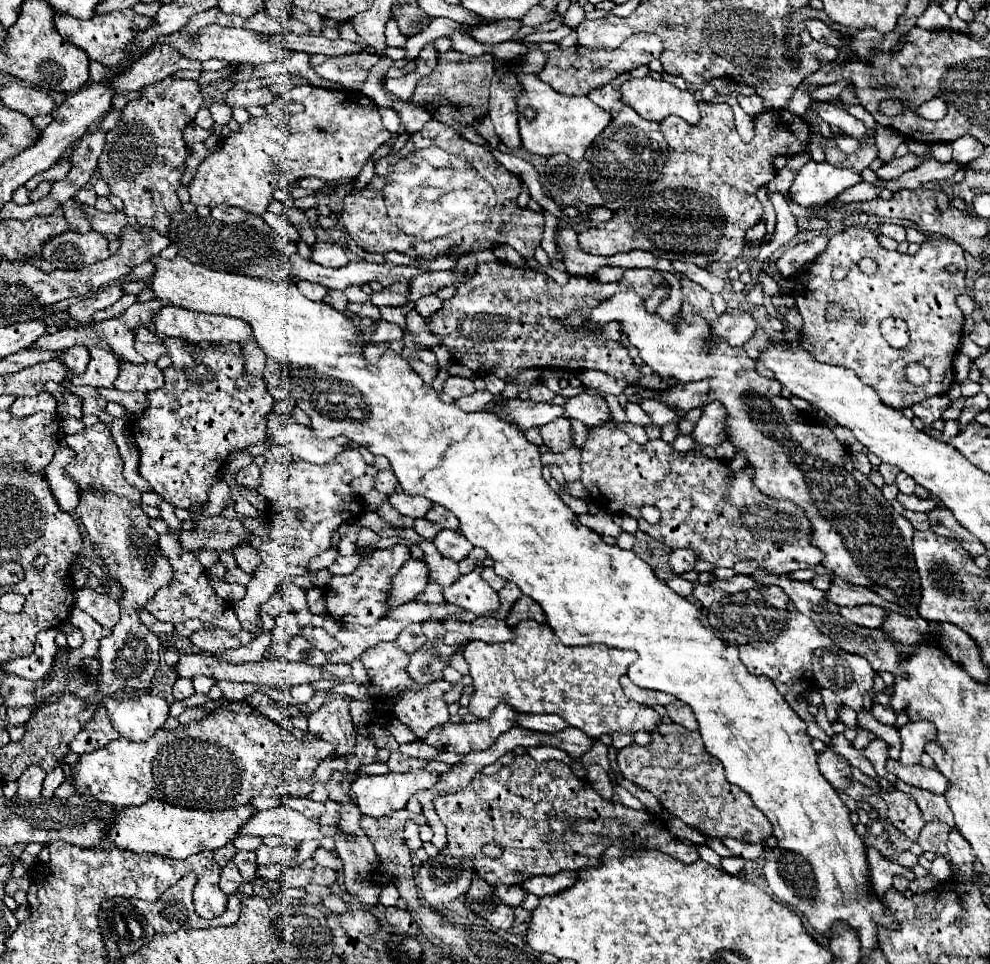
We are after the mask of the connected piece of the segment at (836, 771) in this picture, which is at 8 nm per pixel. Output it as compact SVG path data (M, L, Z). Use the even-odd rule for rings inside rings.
M827 749L823 753L819 753L819 769L821 775L835 787L841 791L849 791L851 797L859 797L861 791L865 791L865 787L861 787L857 781L853 781L851 775L851 765L845 757L839 757L835 751Z

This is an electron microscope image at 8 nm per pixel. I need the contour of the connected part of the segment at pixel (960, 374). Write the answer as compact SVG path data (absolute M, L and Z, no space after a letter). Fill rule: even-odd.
M957 353L955 359L953 359L953 371L955 371L955 379L957 381L965 381L967 375L969 375L969 369L971 369L971 359L963 353Z

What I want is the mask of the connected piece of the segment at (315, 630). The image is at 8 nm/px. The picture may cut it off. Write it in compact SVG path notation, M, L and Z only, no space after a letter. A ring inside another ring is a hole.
M313 625L305 627L305 629L301 631L301 635L303 635L309 643L313 643L319 651L323 651L323 653L331 653L331 651L335 651L337 647L341 647L339 641L329 635L325 629L319 629L319 627L313 627Z

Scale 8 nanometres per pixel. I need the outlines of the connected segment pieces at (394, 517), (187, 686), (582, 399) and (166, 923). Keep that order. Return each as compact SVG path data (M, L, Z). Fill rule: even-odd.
M391 503L379 505L379 507L377 507L377 513L379 513L387 523L391 523L391 525L395 525L395 527L413 527L413 523L415 523L415 519L409 519L409 517L405 517L405 515L401 515L397 509L393 509Z
M179 677L173 685L173 697L175 701L183 701L187 697L191 697L195 693L193 685L191 685L191 679L185 679L185 677Z
M579 393L571 399L567 399L567 403L563 407L565 407L567 419L571 419L571 417L579 419L587 427L595 427L595 425L601 425L605 421L611 421L609 405L601 395Z
M187 871L173 887L169 887L161 895L161 899L157 903L147 903L147 901L139 901L139 899L129 899L129 901L141 911L141 915L145 917L145 921L157 933L175 933L179 929L189 929L189 927L193 927L193 929L205 929L205 927L219 927L219 925L233 925L233 923L237 923L239 913L241 913L241 909L239 909L241 907L241 901L239 901L239 897L235 893L229 895L229 905L227 905L227 909L225 909L223 915L213 917L213 919L201 919L193 911L193 903L191 903L191 895L189 895L189 889L193 889L193 887L195 887L195 877L191 877L191 871Z

